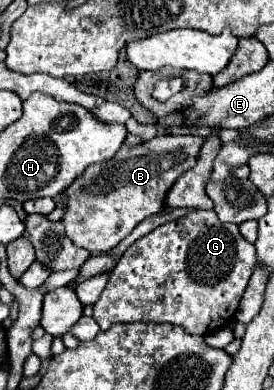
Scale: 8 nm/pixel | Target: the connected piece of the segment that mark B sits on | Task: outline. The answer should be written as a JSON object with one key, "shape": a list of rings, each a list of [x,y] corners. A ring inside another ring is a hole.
{"shape":[[[194,134],[156,136],[154,140],[136,146],[122,144],[110,162],[90,166],[64,190],[68,196],[68,208],[62,220],[66,224],[68,238],[88,252],[114,248],[138,222],[150,214],[162,212],[168,190],[194,166],[202,150],[202,142],[206,142],[206,138]]]}

